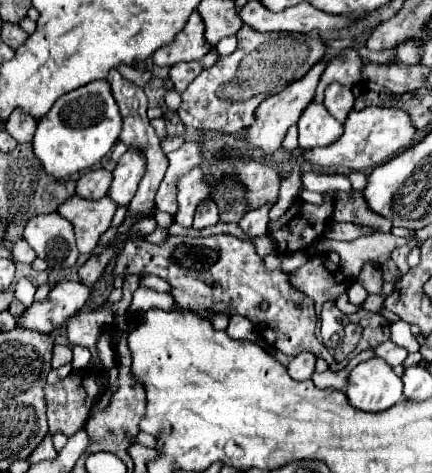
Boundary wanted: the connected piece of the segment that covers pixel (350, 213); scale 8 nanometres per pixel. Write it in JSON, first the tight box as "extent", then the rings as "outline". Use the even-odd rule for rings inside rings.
{"extent":[333,191,391,233],"outline":[[[361,191],[341,193],[335,203],[333,219],[337,223],[353,223],[353,225],[365,225],[375,229],[377,233],[389,233],[391,225],[389,219],[381,219],[379,215],[373,215],[365,207],[365,199],[361,199]]]}

